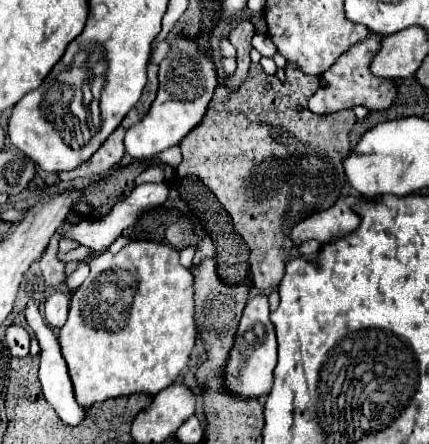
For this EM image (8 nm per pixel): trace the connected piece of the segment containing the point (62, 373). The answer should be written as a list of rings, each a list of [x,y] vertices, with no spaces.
[[[27,278],[23,282],[25,286],[25,292],[27,292],[27,306],[25,306],[25,320],[27,324],[33,328],[35,332],[35,338],[39,340],[39,382],[41,382],[41,388],[43,388],[43,396],[45,400],[55,408],[55,412],[59,414],[59,418],[65,422],[65,424],[79,424],[83,422],[83,408],[75,402],[75,396],[73,396],[73,384],[71,384],[71,378],[69,378],[69,372],[67,372],[67,364],[61,356],[61,348],[59,348],[59,340],[55,336],[55,332],[45,324],[41,312],[39,312],[39,304],[35,302],[33,298],[33,280]]]

